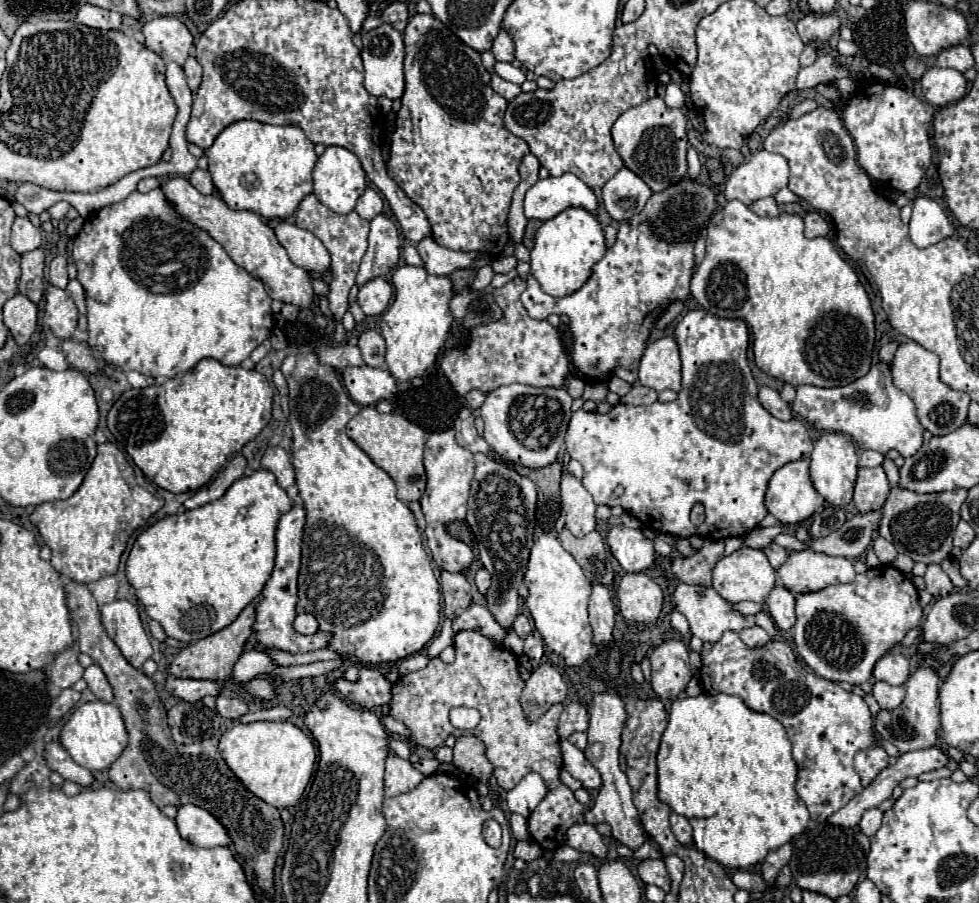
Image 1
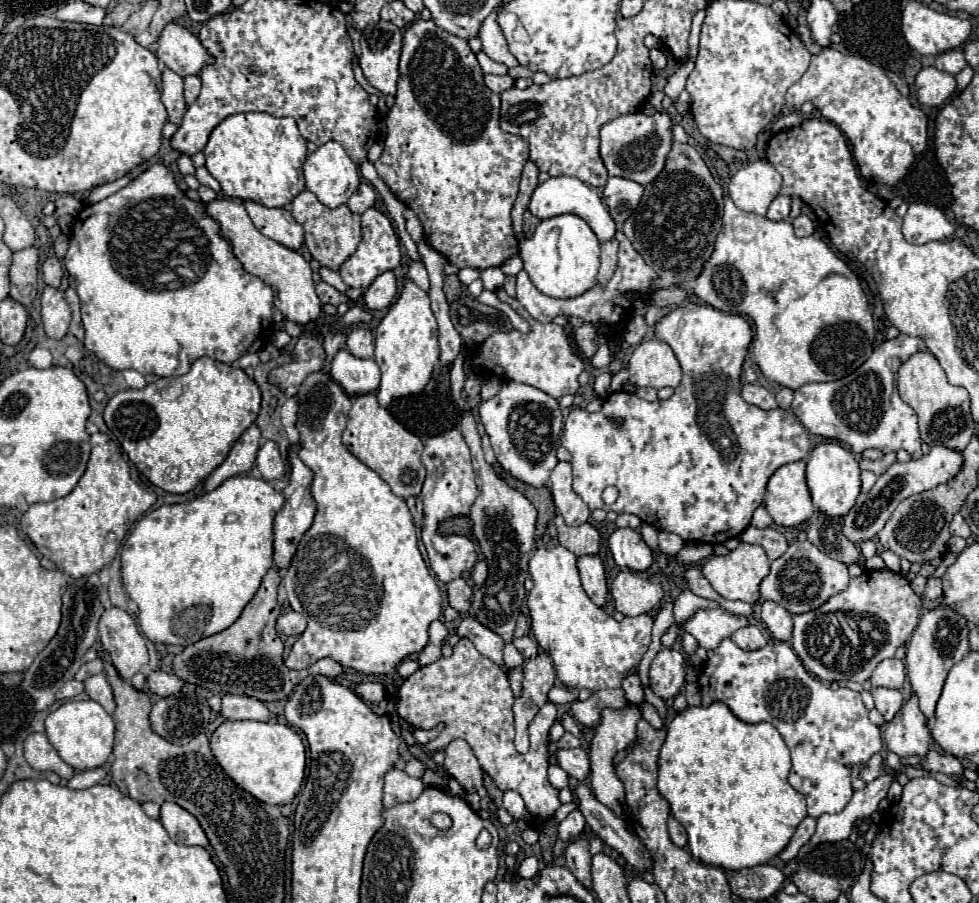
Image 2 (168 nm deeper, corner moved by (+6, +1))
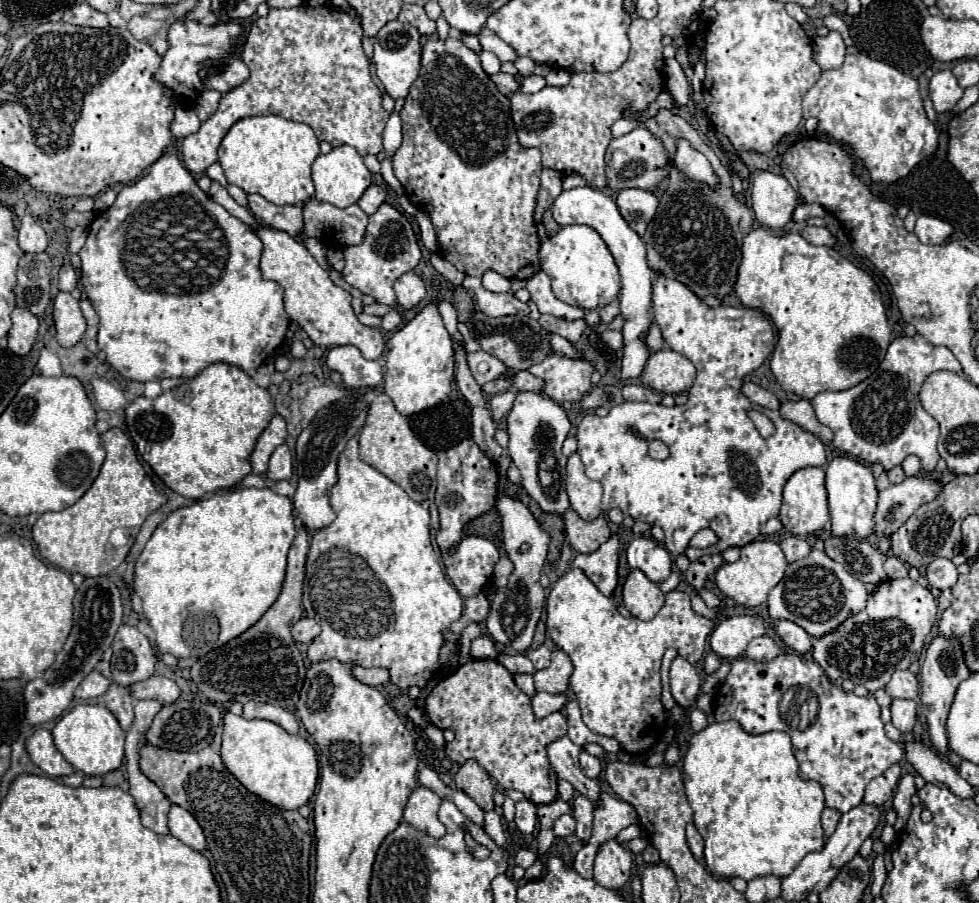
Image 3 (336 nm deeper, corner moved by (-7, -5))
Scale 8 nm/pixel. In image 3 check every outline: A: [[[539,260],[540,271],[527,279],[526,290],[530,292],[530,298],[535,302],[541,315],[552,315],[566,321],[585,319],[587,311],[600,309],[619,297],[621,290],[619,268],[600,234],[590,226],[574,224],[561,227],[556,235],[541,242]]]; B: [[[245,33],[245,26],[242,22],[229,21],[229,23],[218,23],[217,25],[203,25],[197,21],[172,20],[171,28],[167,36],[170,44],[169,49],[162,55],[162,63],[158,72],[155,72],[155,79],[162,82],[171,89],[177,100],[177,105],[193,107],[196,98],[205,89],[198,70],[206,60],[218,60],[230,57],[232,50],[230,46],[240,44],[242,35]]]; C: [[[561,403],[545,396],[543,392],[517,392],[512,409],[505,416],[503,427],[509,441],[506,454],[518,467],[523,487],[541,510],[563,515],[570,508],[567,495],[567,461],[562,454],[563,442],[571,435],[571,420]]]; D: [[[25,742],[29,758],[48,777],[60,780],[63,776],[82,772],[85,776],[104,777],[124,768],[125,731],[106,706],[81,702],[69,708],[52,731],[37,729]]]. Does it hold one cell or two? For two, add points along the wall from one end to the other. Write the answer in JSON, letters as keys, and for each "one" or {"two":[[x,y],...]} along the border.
{"A":{"two":[[540,269],[549,278],[550,289],[559,299],[571,305],[582,307],[586,311]]},"B":"one","C":"one","D":{"two":[[51,731],[53,744],[76,770]]}}

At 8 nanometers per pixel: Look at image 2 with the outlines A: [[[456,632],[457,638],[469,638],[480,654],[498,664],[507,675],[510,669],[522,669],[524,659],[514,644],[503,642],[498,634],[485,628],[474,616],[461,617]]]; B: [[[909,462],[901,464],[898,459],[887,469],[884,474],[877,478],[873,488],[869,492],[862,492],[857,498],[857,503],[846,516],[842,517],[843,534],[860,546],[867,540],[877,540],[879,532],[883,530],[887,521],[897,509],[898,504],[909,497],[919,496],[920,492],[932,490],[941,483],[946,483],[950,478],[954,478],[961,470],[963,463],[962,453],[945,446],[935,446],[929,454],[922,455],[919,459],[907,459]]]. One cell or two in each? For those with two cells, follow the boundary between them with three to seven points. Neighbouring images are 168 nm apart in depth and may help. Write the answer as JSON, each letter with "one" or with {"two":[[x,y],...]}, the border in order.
{"A":{"two":[[505,642],[503,645],[503,660],[510,668]]},"B":"one"}

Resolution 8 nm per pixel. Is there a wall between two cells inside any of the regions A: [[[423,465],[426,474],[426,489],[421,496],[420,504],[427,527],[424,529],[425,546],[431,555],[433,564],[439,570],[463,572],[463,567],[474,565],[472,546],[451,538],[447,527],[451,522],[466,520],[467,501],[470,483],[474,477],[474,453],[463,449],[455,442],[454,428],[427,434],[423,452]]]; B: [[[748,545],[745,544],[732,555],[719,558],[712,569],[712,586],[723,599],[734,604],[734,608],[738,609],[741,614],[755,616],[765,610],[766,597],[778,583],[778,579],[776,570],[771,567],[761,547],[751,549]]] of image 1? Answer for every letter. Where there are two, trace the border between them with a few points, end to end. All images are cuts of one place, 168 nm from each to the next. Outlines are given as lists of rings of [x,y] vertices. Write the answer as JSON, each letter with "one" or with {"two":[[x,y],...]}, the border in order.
{"A":"one","B":{"two":[[734,604],[743,600],[754,600],[763,604]]}}

